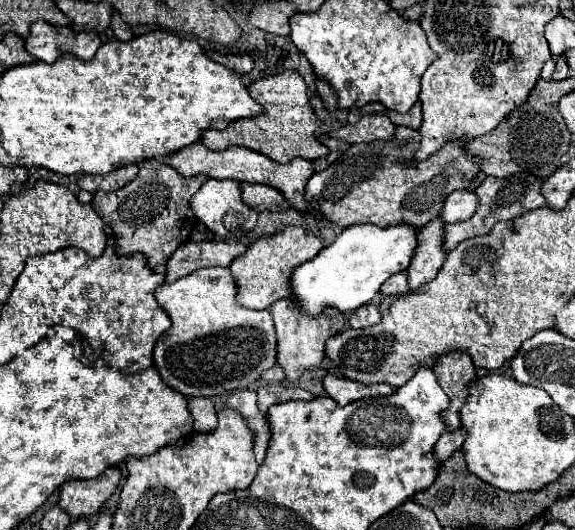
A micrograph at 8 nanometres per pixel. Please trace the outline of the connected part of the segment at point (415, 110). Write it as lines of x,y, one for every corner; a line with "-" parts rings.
415,102
413,108
411,108
409,112
405,112
405,114
387,112
387,116
389,116
389,120
391,120
395,126
407,126
407,128
417,130
417,128
421,126
421,122
423,122
423,118
421,118
421,102

